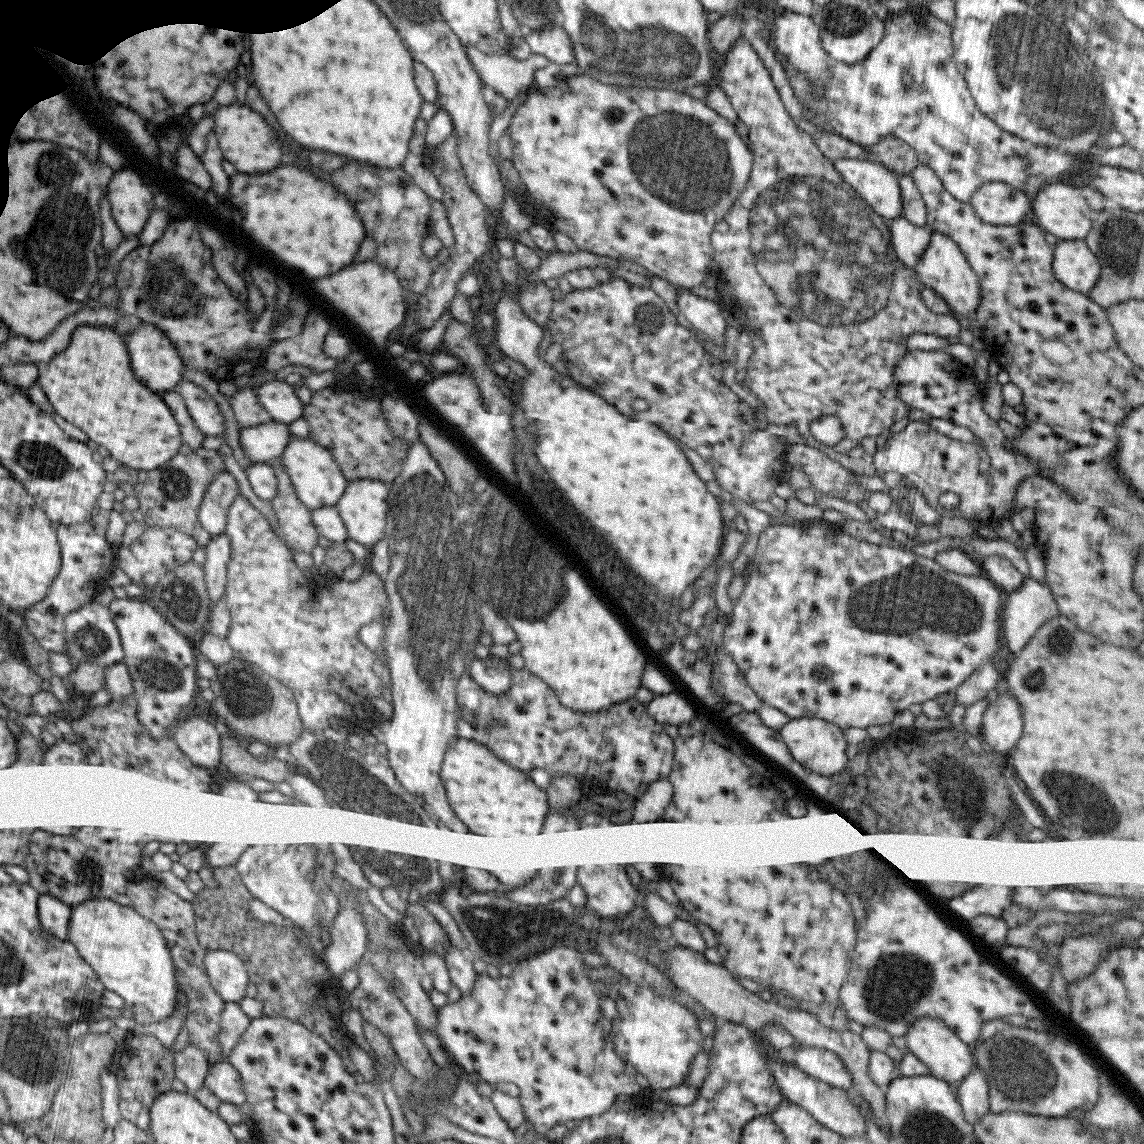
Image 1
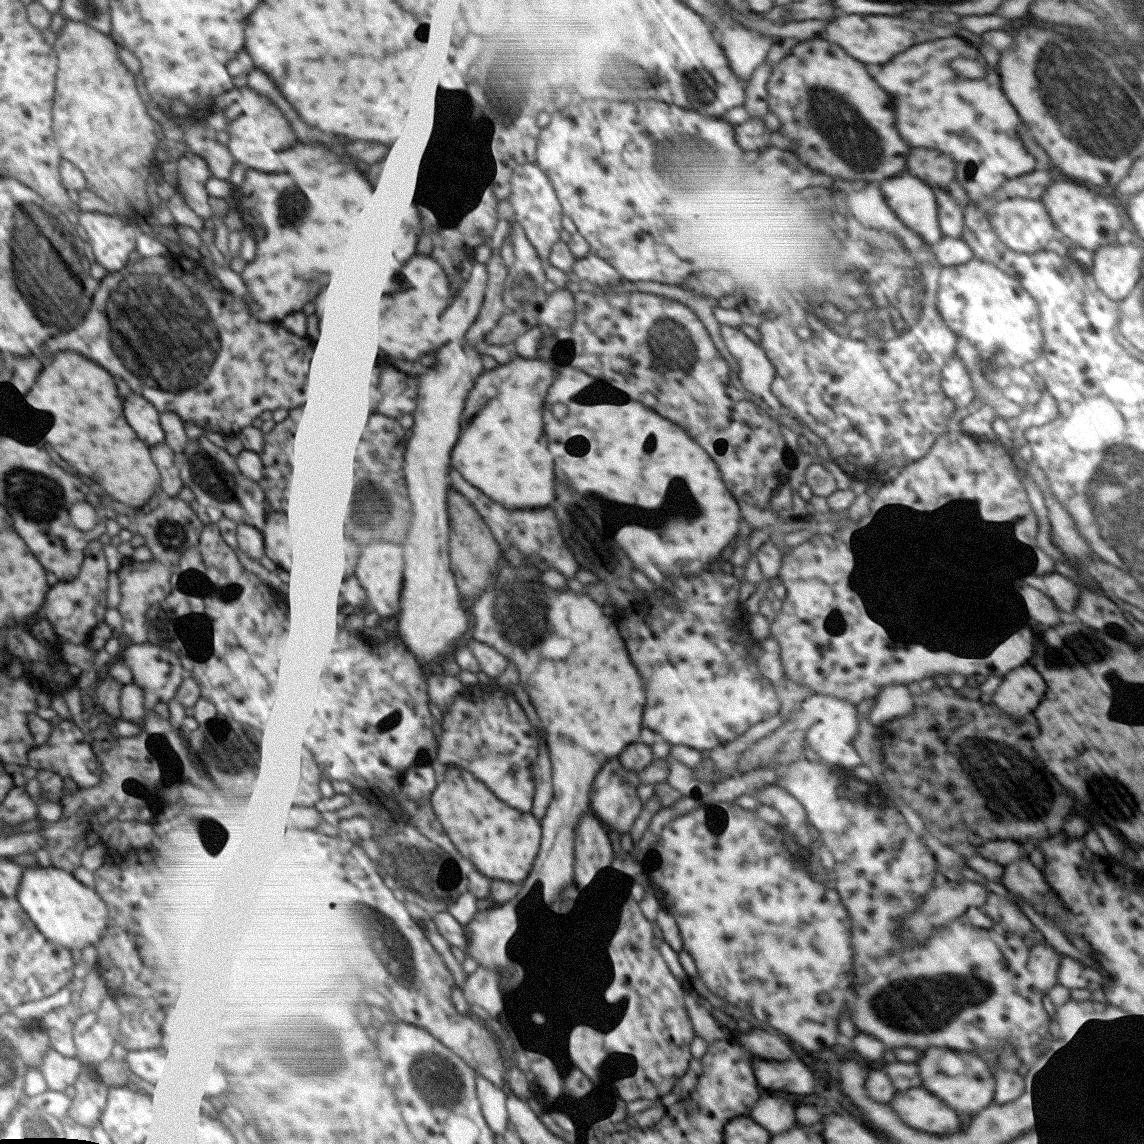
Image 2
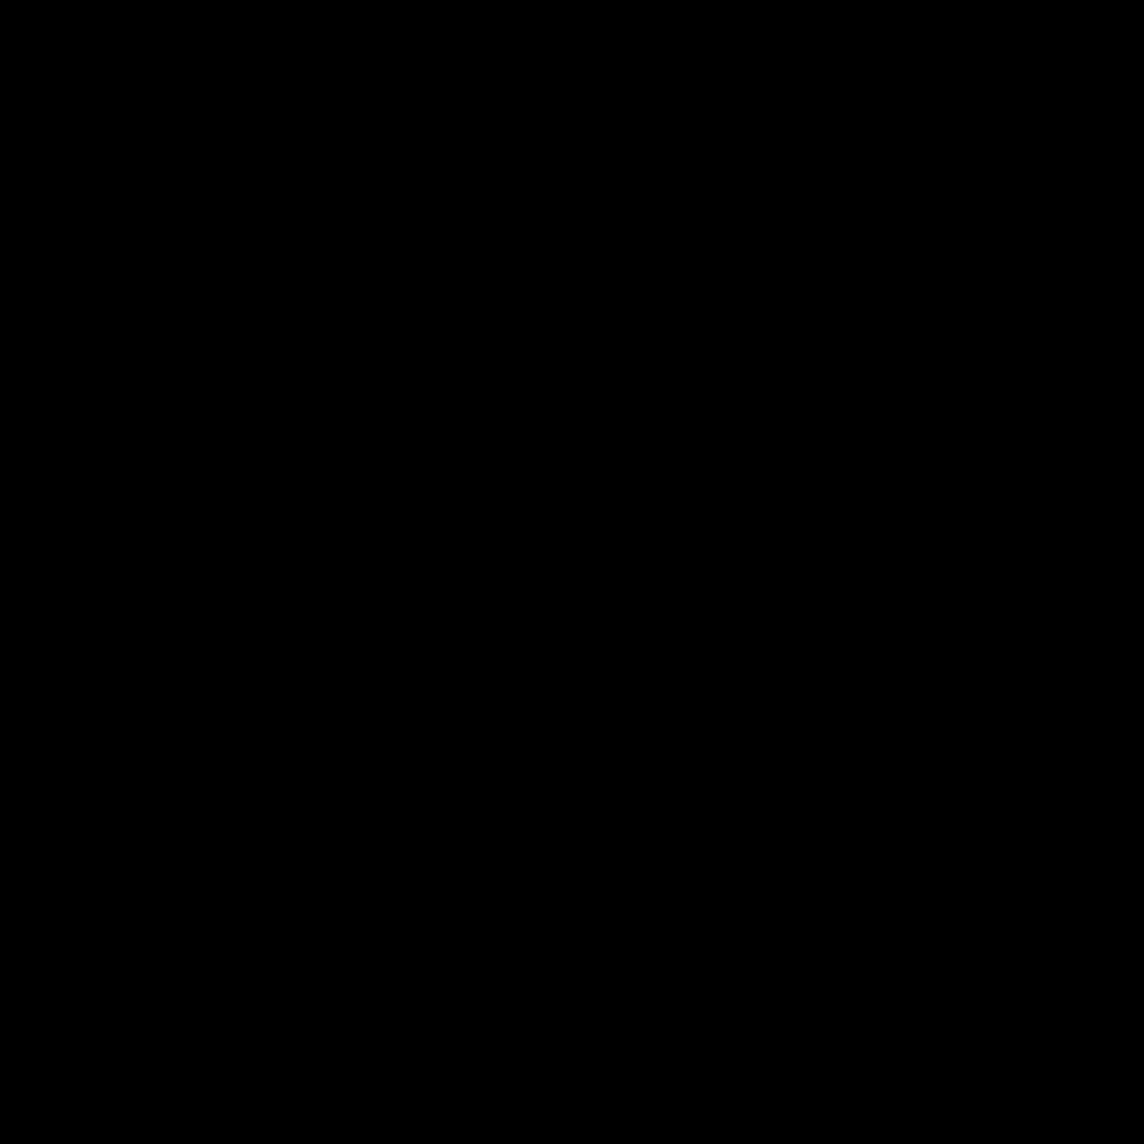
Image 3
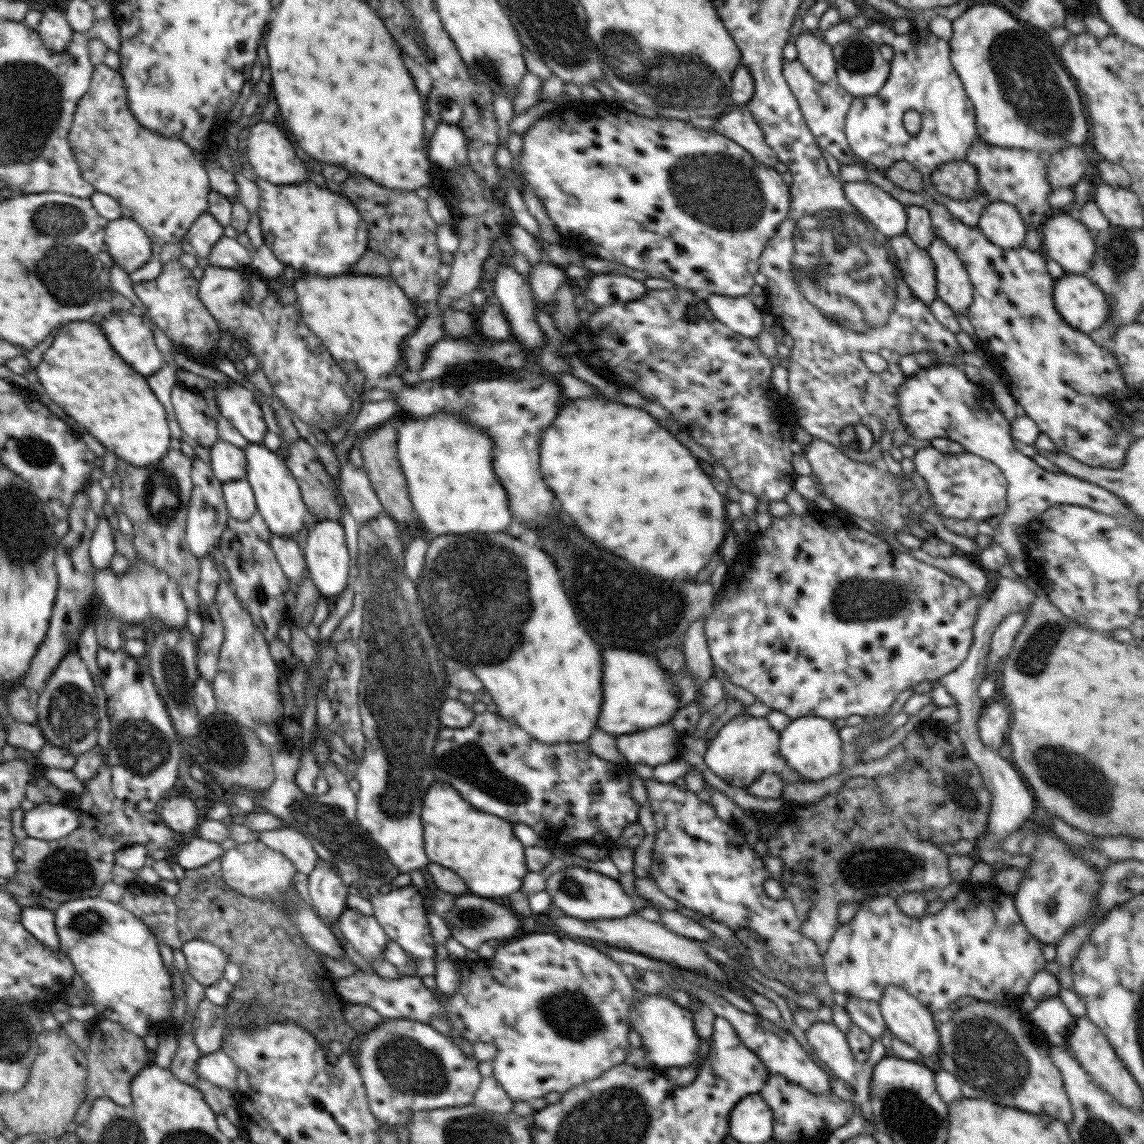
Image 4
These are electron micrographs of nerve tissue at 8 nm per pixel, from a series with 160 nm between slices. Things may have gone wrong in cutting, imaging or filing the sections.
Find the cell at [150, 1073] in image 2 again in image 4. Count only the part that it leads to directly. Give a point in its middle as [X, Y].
[218, 1068]

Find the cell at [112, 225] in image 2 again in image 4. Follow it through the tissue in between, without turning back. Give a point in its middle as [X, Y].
[130, 246]

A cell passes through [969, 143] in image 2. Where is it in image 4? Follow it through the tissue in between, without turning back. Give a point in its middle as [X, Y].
[920, 72]

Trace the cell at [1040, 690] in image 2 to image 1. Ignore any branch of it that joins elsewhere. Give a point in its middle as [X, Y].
[1002, 722]

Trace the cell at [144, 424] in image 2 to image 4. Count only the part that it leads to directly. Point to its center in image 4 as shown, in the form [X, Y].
[134, 342]

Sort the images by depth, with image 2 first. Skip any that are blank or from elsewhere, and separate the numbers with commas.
2, 1, 4

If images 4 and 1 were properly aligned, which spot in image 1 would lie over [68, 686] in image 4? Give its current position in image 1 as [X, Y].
[78, 620]

